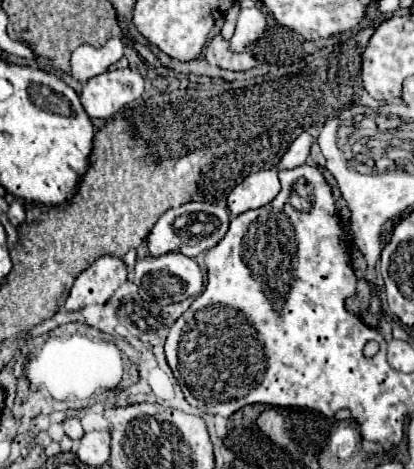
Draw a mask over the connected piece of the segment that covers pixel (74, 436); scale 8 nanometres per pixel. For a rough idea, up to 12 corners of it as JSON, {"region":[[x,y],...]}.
{"region":[[65,418],[63,428],[71,440],[83,436],[79,418]]}

